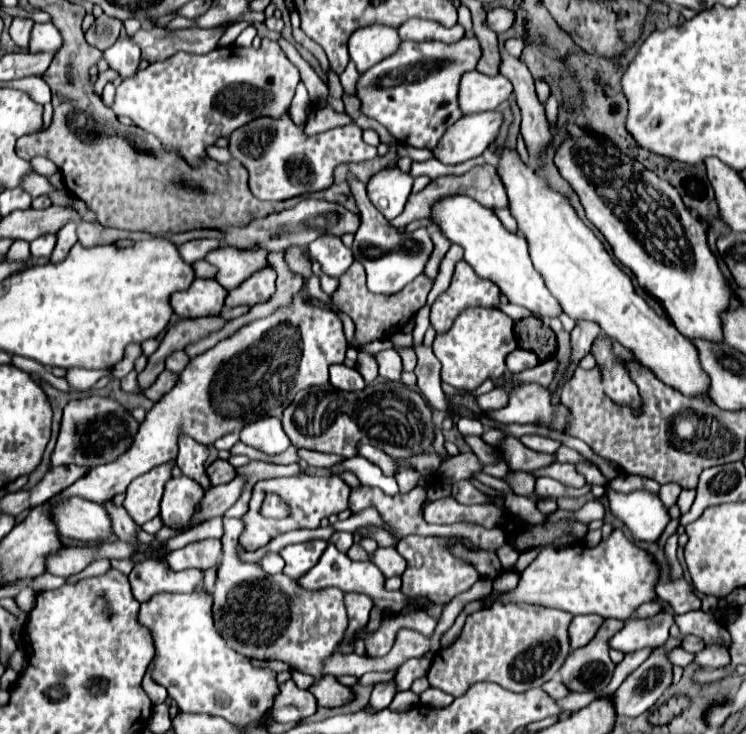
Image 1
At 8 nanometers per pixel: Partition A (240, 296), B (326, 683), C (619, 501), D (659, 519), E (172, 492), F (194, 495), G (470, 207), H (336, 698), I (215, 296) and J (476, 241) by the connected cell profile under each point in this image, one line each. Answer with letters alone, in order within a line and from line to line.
A
B H
C D
E F
G J
I

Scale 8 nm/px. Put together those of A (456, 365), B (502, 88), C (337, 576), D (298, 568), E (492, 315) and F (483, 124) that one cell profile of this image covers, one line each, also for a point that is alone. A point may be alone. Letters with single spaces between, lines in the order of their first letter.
A E
B
C
D
F

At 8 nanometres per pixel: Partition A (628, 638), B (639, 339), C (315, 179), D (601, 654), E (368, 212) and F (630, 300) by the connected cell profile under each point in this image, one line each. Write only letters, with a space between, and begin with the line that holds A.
A
B F
C
D
E

